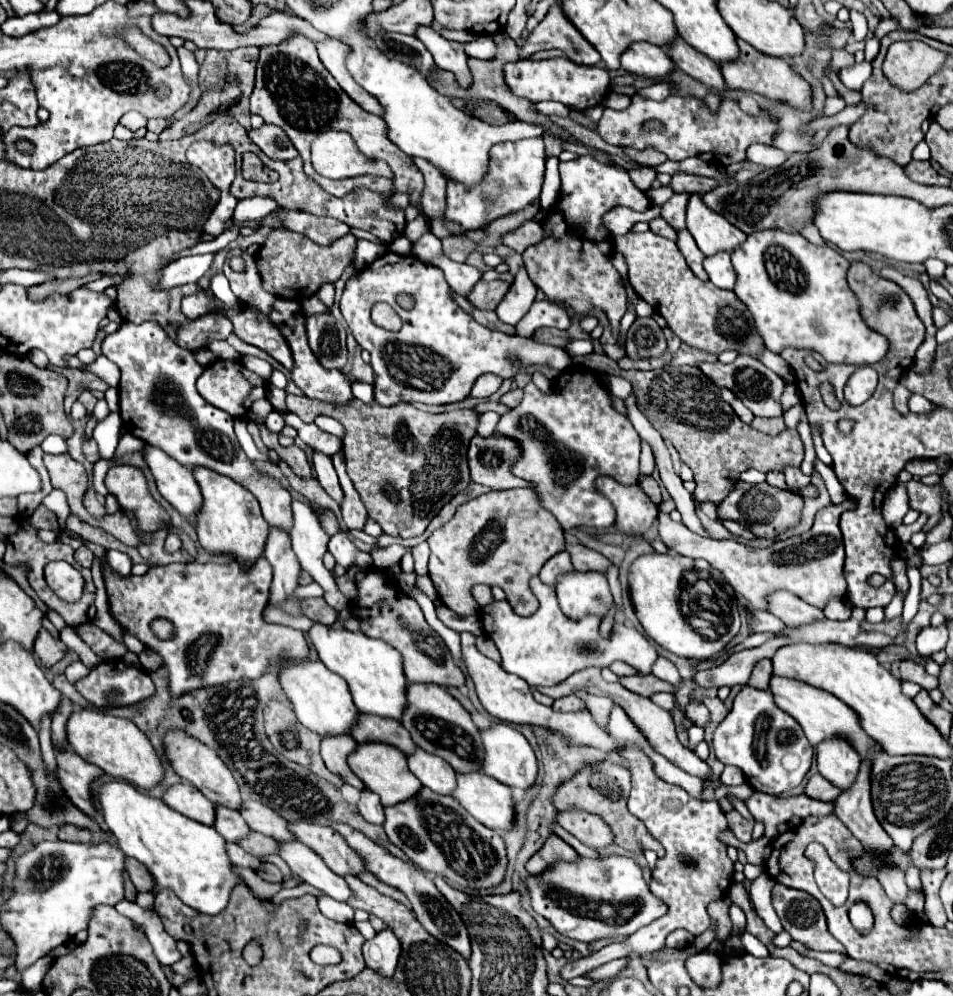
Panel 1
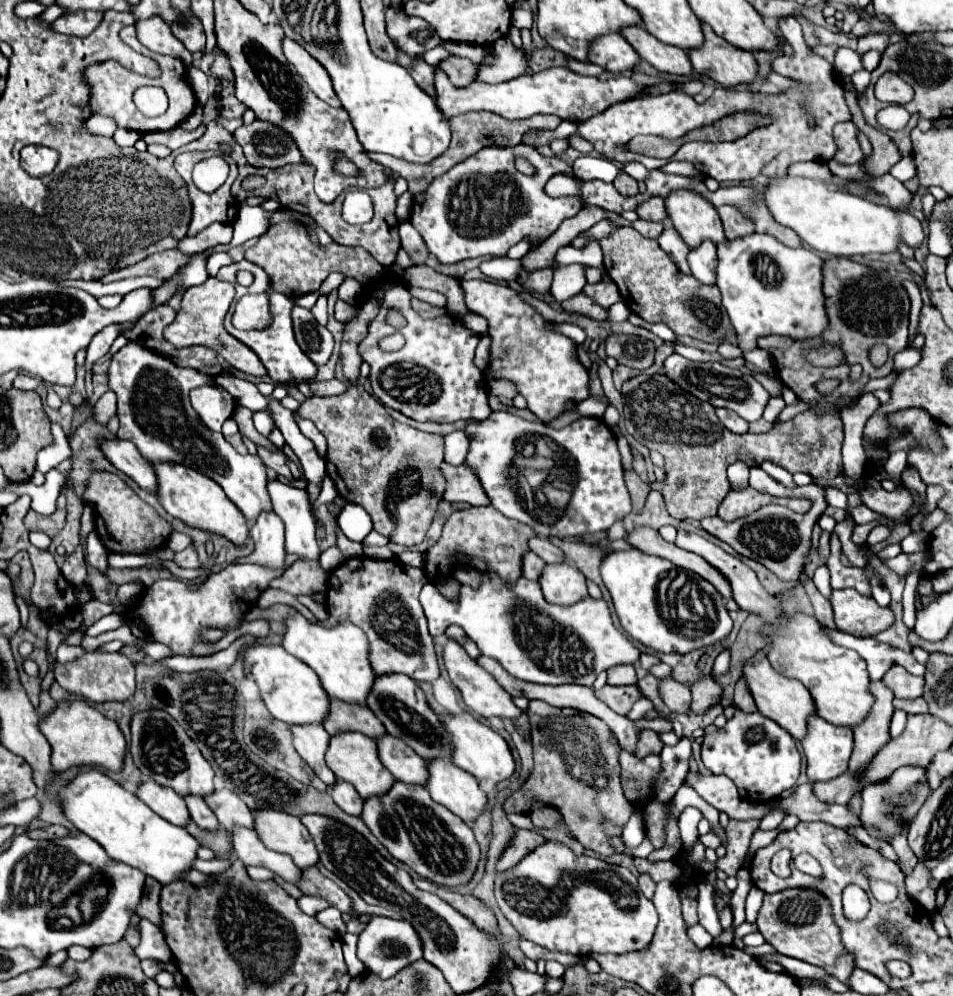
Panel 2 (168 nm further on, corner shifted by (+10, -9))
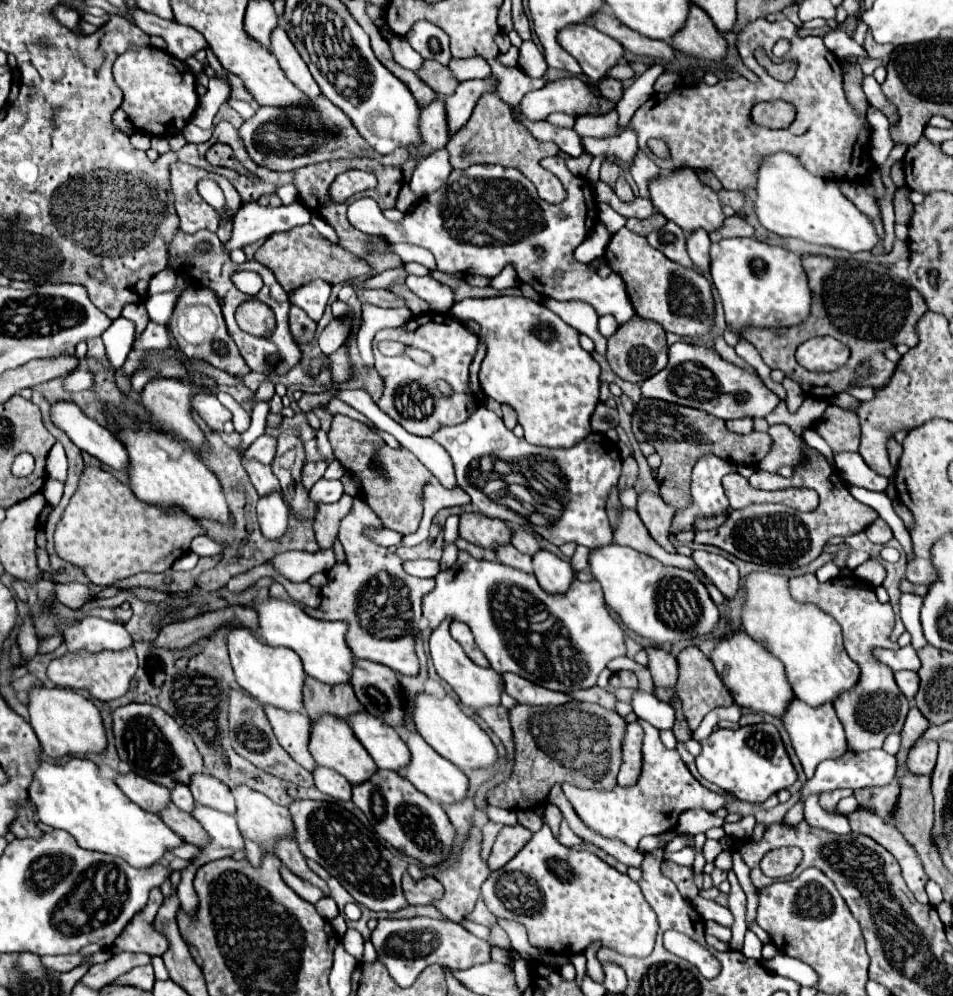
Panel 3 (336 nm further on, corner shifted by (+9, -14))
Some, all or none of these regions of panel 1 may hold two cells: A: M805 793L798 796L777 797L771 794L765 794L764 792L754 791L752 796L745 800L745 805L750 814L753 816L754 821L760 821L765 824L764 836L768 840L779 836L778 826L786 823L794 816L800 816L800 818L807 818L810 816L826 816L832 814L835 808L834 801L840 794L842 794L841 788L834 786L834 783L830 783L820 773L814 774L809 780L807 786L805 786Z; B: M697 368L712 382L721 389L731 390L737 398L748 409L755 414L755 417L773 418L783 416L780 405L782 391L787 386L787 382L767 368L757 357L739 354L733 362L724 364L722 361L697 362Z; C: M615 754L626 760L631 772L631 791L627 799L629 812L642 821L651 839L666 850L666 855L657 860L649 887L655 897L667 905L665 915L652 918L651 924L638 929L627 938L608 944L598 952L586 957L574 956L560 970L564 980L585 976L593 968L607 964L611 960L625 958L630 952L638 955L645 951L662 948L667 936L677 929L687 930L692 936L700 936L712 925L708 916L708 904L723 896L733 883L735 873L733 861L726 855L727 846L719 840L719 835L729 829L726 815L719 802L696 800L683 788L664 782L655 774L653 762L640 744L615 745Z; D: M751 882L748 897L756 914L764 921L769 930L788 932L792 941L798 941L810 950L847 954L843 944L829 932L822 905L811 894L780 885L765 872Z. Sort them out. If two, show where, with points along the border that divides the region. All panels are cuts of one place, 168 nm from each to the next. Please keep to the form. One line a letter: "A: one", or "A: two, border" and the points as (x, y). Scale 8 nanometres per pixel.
A: two, border (805, 794), (814, 798), (820, 798), (823, 801), (833, 801)
B: one
C: one
D: two, border (776, 882), (771, 889), (770, 900), (783, 930)

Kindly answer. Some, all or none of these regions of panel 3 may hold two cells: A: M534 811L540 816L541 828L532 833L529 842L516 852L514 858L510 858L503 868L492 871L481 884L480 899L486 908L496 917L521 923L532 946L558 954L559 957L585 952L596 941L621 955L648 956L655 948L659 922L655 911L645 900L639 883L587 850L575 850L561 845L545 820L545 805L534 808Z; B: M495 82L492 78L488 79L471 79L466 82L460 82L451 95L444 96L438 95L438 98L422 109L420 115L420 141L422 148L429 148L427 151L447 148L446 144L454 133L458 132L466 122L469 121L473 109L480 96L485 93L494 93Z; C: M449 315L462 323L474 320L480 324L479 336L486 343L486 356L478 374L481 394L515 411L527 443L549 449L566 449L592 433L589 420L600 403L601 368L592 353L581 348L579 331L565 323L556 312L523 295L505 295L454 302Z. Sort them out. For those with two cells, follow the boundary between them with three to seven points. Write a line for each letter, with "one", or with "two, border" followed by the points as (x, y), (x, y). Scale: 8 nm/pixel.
A: one
B: two, border (443, 98), (445, 118), (449, 137)
C: one

